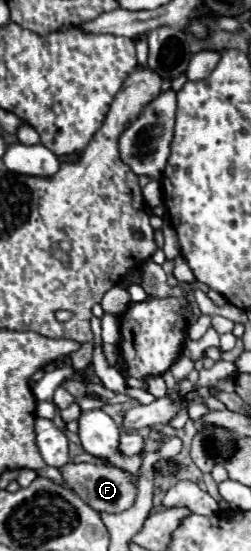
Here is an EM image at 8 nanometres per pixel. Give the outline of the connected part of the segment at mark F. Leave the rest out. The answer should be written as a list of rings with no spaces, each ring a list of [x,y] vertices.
[[[68,463],[62,467],[62,475],[68,483],[68,487],[94,511],[106,511],[106,513],[124,513],[136,503],[138,483],[136,479],[118,469],[118,467],[106,467],[106,465],[94,465],[94,463]]]

